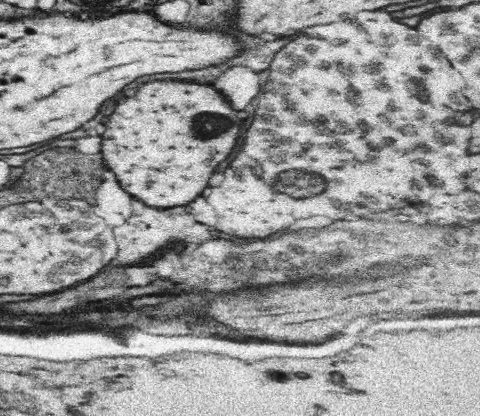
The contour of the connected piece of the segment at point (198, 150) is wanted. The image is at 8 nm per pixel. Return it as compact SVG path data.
M152 81L140 87L140 91L134 97L128 97L122 105L118 105L114 109L114 113L108 117L108 125L106 125L106 133L102 135L102 155L106 157L106 165L116 173L122 189L126 189L130 195L138 197L140 201L144 201L150 207L180 207L180 205L188 205L190 201L194 201L198 195L202 195L202 191L208 187L208 179L212 177L212 173L216 171L216 167L222 161L228 161L232 151L236 151L236 147L240 145L240 137L242 137L242 127L244 127L244 119L238 117L240 113L232 109L232 105L226 101L226 97L216 91L210 85L198 85L198 83L182 83L182 81Z

